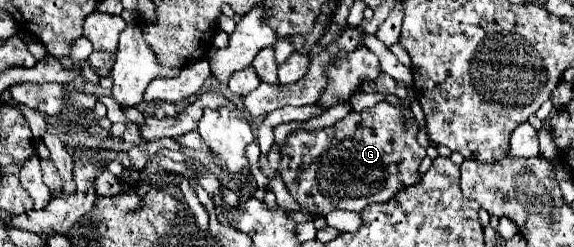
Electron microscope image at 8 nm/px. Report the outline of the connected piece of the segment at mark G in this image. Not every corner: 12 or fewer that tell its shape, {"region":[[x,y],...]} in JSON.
{"region":[[408,99],[290,133],[302,213],[360,213],[420,183]]}

